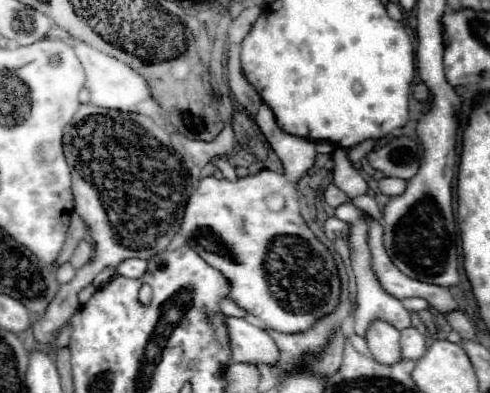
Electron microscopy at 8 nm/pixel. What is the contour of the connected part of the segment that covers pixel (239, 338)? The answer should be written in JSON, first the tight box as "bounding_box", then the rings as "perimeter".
{"bounding_box":[226,318,280,366],"perimeter":[[[226,318],[232,346],[232,362],[276,366],[280,352],[266,330],[252,326],[244,318]]]}

